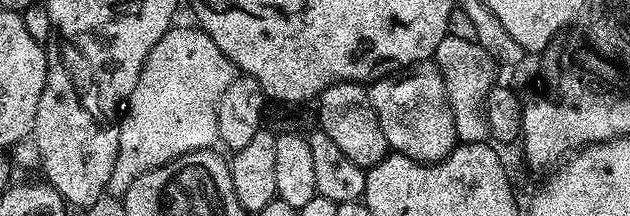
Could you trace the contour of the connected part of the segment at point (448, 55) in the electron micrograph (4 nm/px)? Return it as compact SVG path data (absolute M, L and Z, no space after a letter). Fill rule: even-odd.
M449 35L442 40L440 47L436 47L432 60L444 79L446 98L450 104L452 119L456 123L458 141L463 145L486 141L490 136L486 118L486 100L488 91L492 91L492 87L496 84L497 77L494 76L500 72L499 66L476 41L456 39Z

